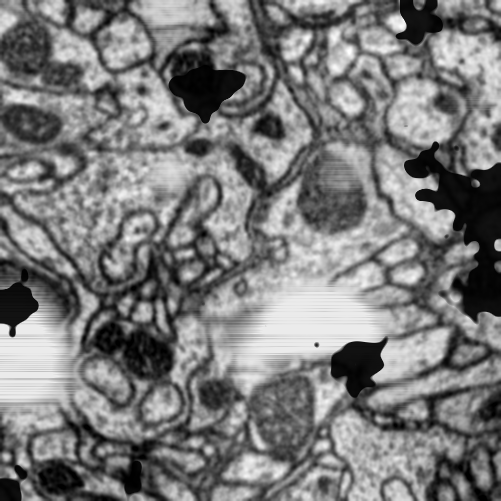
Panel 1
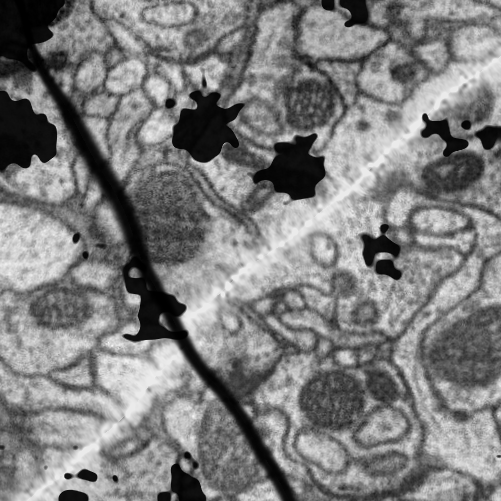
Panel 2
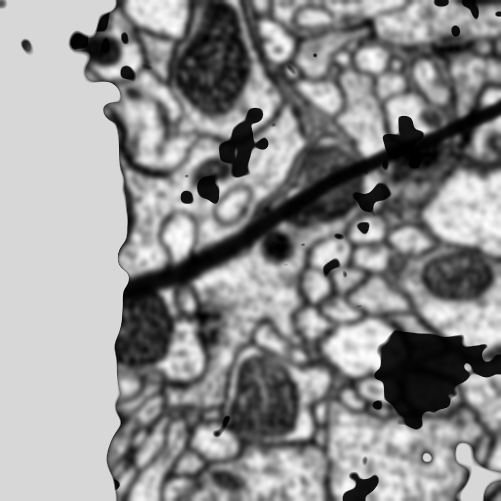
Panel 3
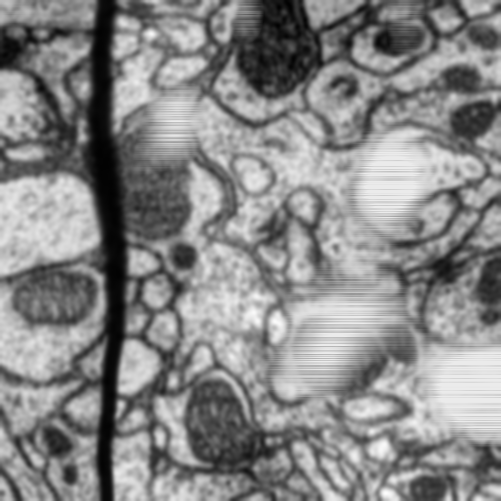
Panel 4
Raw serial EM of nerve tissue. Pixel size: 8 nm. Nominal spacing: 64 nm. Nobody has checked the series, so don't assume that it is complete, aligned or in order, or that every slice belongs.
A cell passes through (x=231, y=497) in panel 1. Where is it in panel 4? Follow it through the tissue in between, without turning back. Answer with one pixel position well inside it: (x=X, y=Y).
(x=296, y=482)

